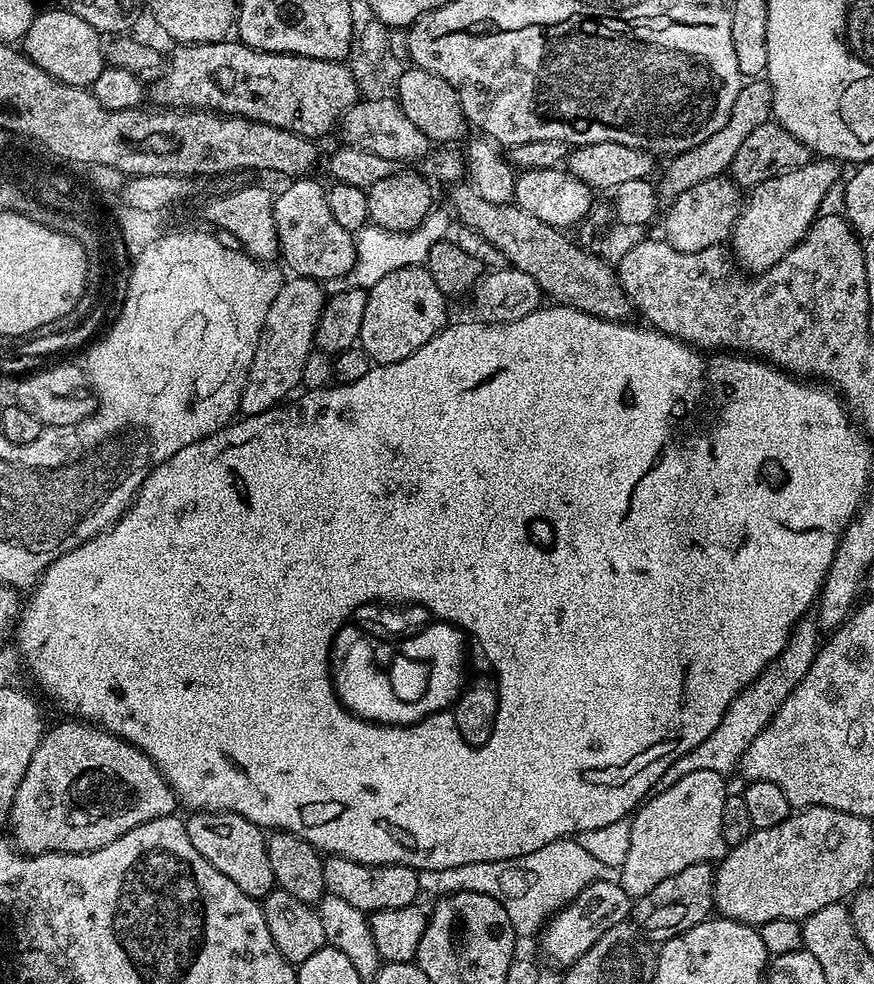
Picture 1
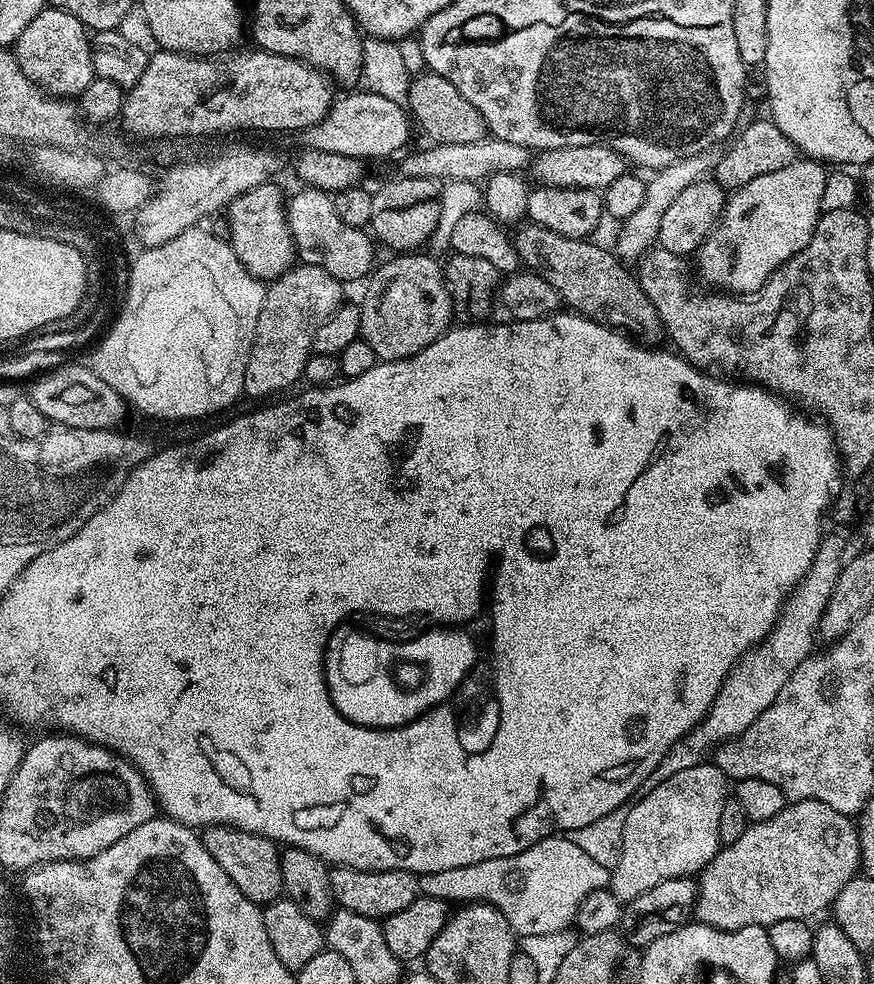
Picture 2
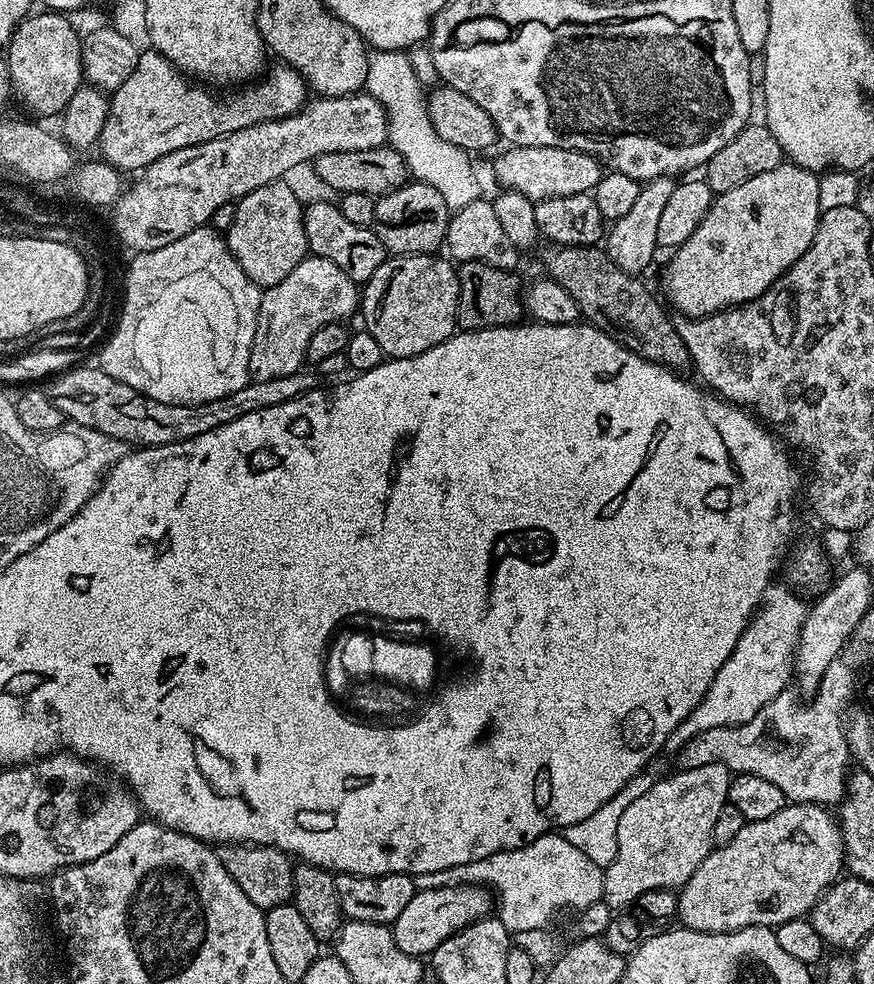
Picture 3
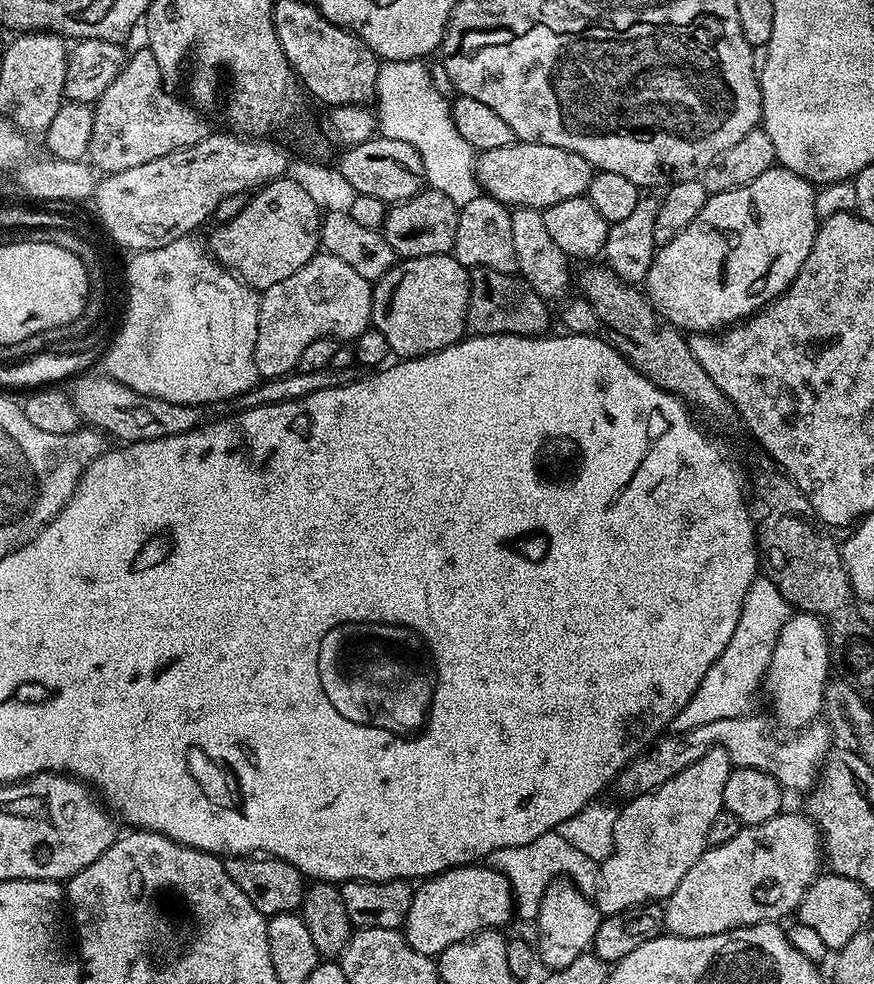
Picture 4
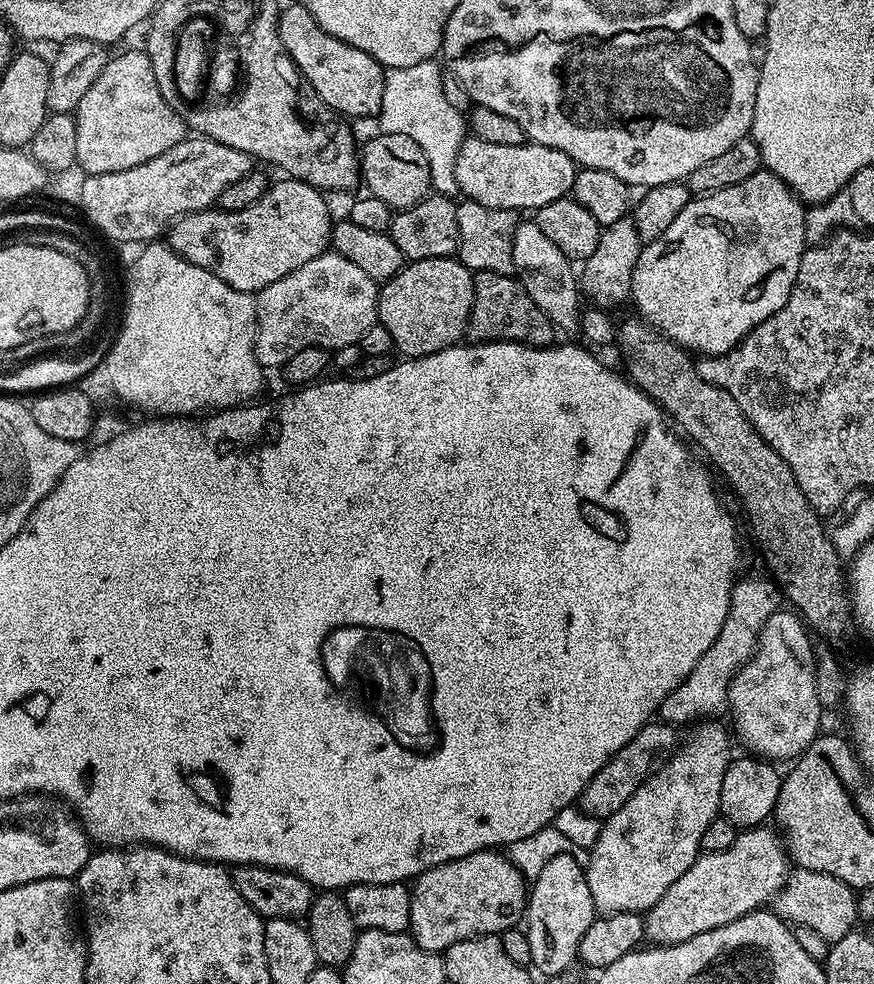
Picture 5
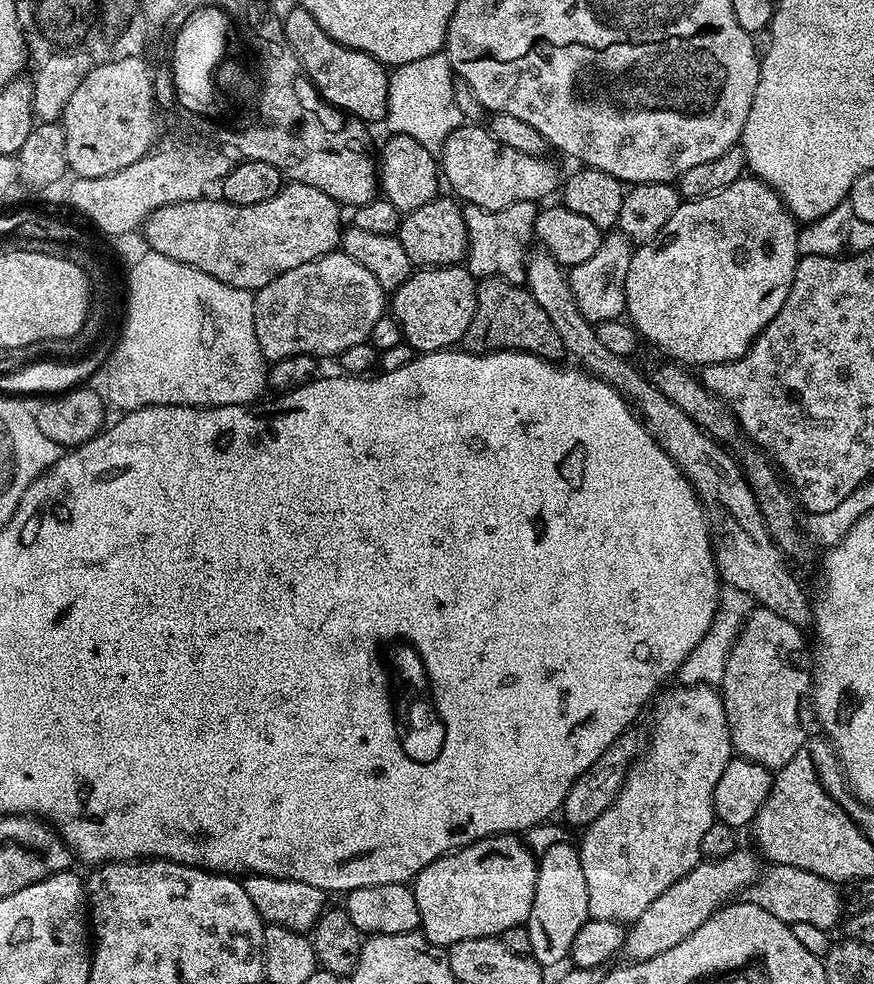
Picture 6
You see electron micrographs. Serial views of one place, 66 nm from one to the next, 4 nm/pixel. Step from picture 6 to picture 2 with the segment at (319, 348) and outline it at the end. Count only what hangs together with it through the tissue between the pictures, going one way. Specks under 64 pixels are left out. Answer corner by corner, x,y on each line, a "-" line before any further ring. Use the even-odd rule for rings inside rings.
302,263
289,268
267,285
262,302
262,314
258,314
258,326
246,362
243,391
245,397
272,396
275,392
286,391
295,380
301,379
308,357
313,355
314,334
318,334
318,326
322,326
322,322
326,322
326,318
330,318
330,314
334,314
340,308
345,299
344,288
345,285
326,274
326,270

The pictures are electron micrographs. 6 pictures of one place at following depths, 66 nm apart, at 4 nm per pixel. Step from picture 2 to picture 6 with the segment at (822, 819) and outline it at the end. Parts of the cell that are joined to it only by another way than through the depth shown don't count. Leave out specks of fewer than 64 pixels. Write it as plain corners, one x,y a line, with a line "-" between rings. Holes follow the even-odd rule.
737,850
721,860
701,862
681,880
674,882
670,890
662,890
662,894
658,894
658,898
654,898
654,902
650,902
650,906
646,906
646,910
642,910
640,917
632,921
627,929
623,955
628,955
625,957
632,962
649,960
670,950
670,946
678,946
682,938
690,938
690,934
694,934
694,930
698,930
706,918
710,918
733,898
739,897
736,896
739,892
741,895
756,881
758,856
755,851
752,852

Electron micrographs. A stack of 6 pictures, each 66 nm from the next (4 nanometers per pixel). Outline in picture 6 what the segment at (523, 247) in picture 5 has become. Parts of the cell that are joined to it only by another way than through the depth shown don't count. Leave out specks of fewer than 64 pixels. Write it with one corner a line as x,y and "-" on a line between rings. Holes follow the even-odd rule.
544,252
533,253
527,262
527,274
525,276
525,285
532,297
542,306
543,310
550,317
550,322
557,327
558,334
561,335
565,353
575,360
585,371
590,372
593,376
617,390
630,404
636,407
637,413
643,419
648,428
648,432
670,455
671,460
683,470
683,474
692,484
704,507
705,516
708,519
709,527
713,535
717,538
718,546
716,553
716,570
720,575
721,581
729,588
742,590
743,593
750,593
755,603
768,610
773,610
774,614
785,618
791,625
800,631
809,631
814,624
814,610
810,605
808,598
797,580
790,574
786,563
783,560
782,553
768,532
764,524
764,519
760,514
760,508
749,484
744,478
739,461
725,447
712,437
705,434
692,419
686,417
678,406
670,402
661,391
652,385
649,377
644,377
631,365
625,357
612,354
607,350
602,342
599,341
595,325
588,321
578,310
577,302
574,301
573,290
568,282
567,273
563,265
557,263
552,256

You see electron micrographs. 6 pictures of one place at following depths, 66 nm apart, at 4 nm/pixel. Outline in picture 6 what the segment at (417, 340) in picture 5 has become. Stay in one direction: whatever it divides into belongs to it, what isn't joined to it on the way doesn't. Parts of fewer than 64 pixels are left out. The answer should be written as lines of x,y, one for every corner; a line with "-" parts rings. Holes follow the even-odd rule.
464,266
420,268
413,271
412,276
406,278
406,282
402,282
402,286
398,286
390,296
390,314
395,318
402,330
404,335
403,343
410,345
418,354
442,352
459,345
470,326
470,318
474,318
477,283
477,277
473,276

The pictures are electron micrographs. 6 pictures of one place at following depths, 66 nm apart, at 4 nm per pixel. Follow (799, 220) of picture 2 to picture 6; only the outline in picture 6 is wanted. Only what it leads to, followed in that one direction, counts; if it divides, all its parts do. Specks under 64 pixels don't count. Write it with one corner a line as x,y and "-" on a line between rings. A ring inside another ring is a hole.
741,178
726,186
713,196
703,196
697,200
684,200
666,226
650,242
639,245
632,253
630,270
626,273
626,316
633,328
645,341
648,340
656,348
665,352
669,361
681,366
703,366
706,364
724,364
728,360
739,360
748,353
748,348
758,338
758,334
772,321
774,314
782,310
786,302
786,294
790,294
790,286
794,282
794,270
801,254
798,250
796,234
798,222
788,212
786,205
780,201
780,195
768,184
755,178

